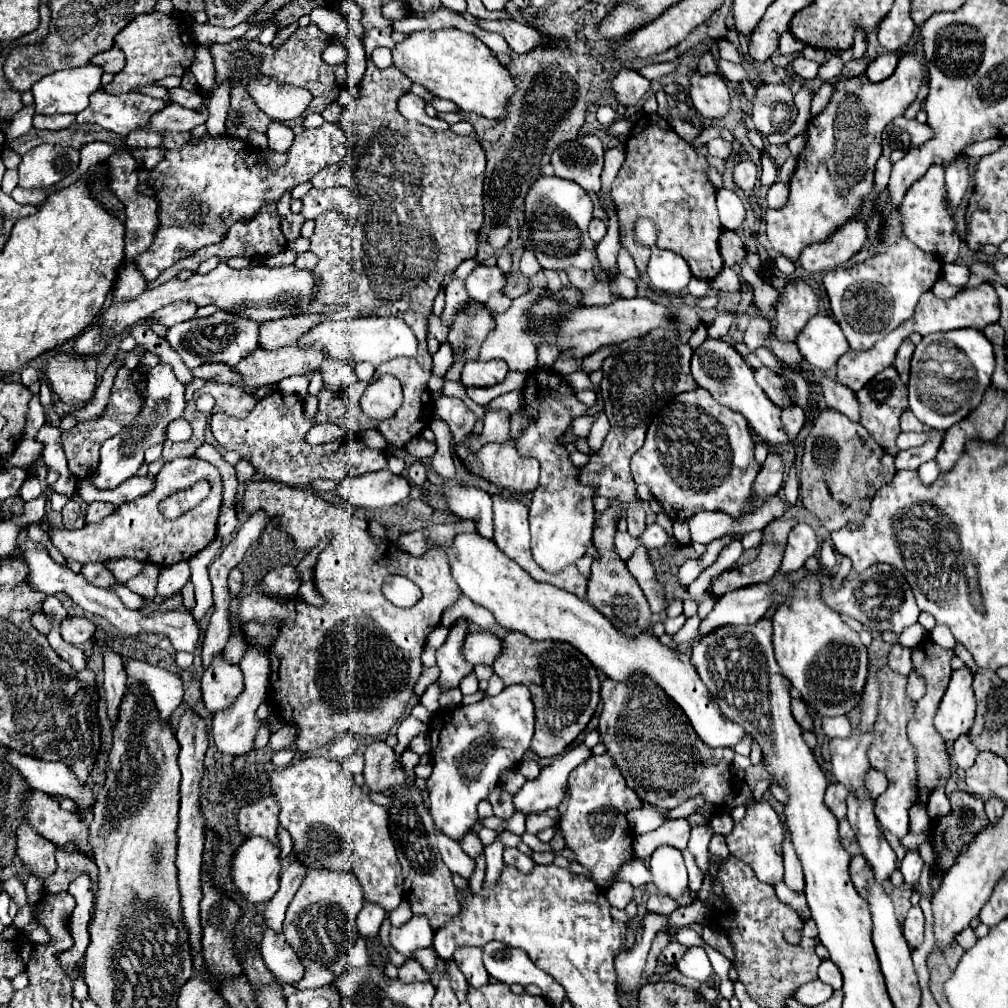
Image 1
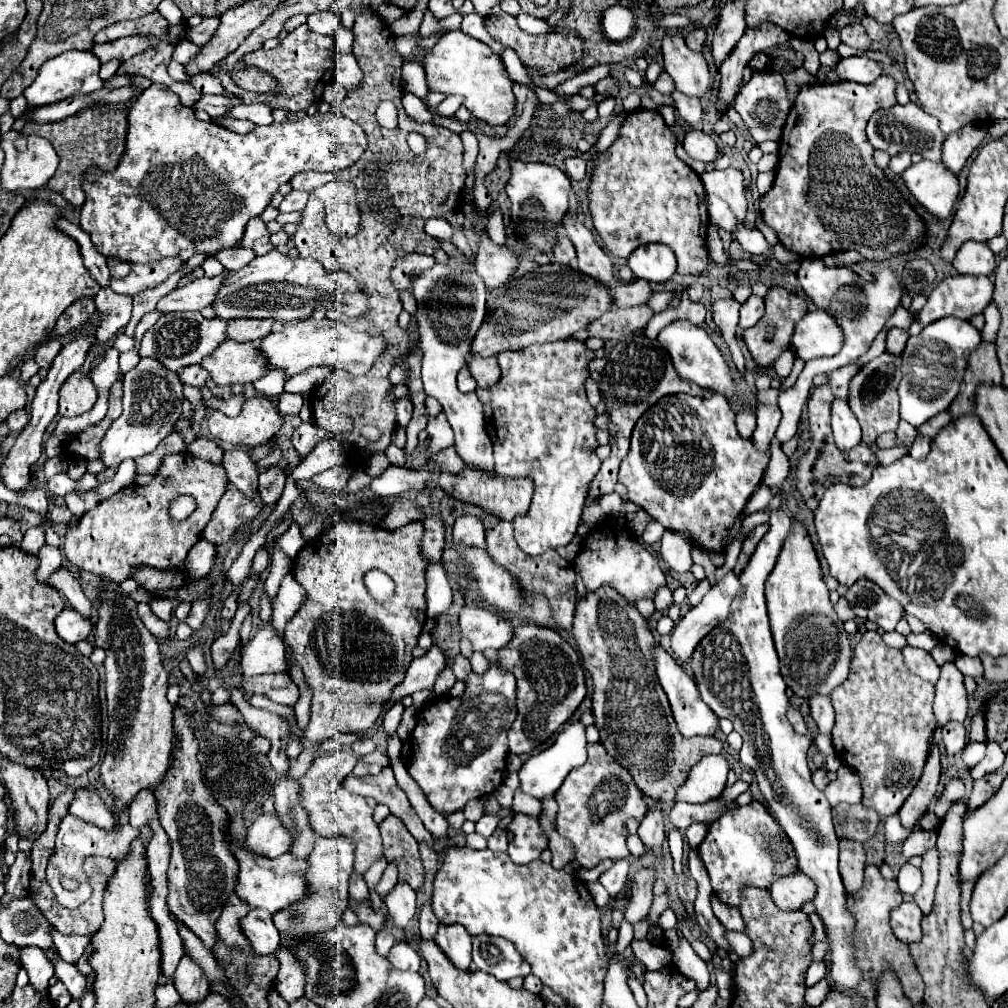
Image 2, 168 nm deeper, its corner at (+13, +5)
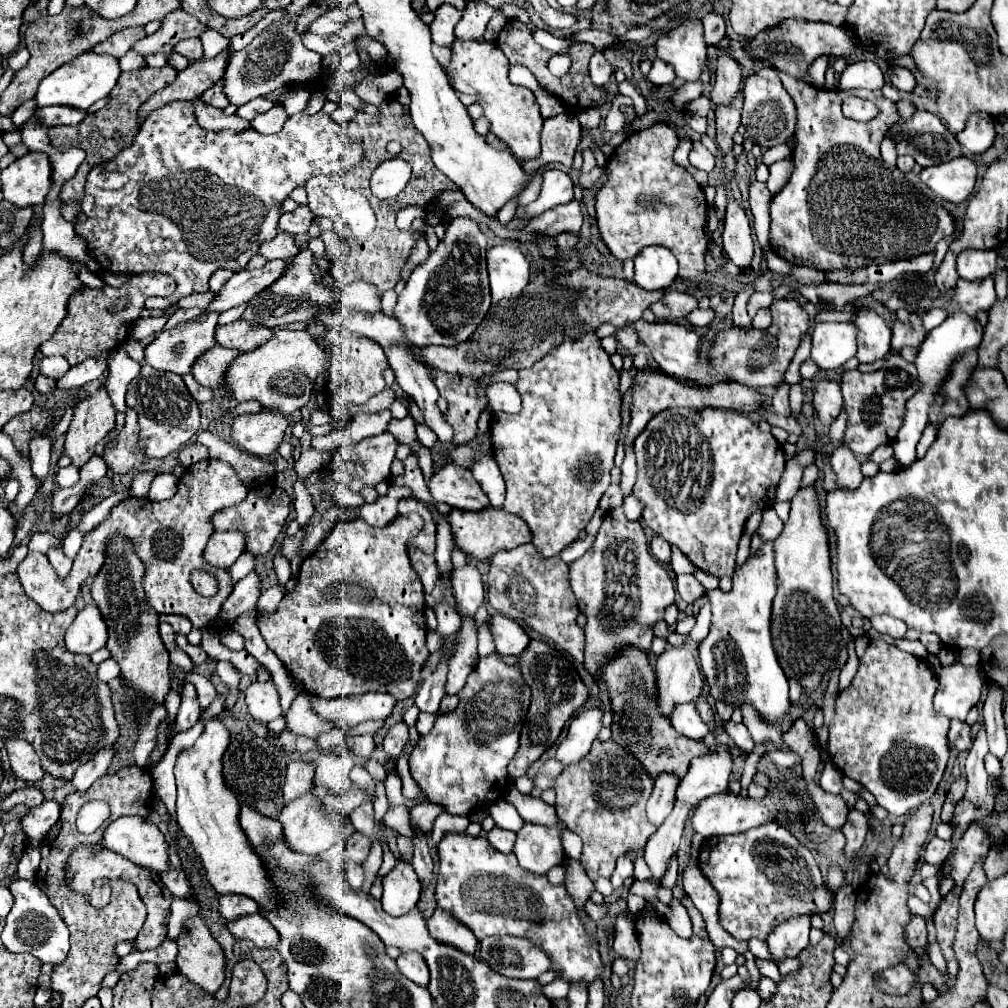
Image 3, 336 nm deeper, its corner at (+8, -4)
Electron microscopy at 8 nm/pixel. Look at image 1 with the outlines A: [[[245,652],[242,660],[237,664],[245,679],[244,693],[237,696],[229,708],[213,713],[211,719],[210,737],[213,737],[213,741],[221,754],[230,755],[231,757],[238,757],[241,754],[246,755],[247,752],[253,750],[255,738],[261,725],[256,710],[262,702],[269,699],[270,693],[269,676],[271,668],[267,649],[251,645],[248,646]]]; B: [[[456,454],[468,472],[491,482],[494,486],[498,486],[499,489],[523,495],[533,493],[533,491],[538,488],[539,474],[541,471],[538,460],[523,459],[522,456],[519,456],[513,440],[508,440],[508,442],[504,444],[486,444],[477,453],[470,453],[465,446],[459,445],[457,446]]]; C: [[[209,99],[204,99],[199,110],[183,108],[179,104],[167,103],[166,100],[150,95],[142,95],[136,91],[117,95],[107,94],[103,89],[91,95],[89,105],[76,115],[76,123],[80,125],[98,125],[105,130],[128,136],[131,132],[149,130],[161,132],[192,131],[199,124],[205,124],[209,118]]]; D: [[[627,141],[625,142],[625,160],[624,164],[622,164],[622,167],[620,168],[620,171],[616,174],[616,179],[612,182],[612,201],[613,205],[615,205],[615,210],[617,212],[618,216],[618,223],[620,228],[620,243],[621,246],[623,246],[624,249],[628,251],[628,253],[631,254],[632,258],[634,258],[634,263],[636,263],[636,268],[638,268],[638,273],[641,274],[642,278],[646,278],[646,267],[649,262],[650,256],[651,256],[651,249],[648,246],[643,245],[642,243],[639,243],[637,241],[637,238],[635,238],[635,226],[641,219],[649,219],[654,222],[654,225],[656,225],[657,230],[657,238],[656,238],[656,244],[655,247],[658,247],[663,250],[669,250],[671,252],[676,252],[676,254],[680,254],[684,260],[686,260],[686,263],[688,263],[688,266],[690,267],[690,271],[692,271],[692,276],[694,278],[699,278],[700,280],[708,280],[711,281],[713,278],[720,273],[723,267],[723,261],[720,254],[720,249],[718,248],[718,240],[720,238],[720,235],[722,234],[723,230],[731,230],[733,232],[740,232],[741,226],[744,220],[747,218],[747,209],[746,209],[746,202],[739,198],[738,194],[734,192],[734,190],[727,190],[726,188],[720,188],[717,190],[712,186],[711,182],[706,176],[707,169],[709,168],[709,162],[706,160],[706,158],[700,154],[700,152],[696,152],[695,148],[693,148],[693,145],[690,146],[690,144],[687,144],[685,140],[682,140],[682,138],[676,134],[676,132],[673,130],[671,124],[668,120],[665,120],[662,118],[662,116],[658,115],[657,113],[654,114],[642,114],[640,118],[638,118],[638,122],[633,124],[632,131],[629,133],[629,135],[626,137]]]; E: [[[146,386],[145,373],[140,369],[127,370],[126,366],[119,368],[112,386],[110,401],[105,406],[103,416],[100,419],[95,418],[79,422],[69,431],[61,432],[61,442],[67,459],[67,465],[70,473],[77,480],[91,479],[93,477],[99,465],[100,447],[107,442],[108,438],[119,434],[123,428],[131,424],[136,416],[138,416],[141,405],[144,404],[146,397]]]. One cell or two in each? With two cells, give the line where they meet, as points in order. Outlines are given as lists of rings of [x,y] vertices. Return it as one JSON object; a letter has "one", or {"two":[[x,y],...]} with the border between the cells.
{"A":"one","B":"one","C":{"two":[[167,103],[150,121],[148,129]]},"D":{"two":[[717,190],[716,208],[718,219],[723,229]]},"E":"one"}

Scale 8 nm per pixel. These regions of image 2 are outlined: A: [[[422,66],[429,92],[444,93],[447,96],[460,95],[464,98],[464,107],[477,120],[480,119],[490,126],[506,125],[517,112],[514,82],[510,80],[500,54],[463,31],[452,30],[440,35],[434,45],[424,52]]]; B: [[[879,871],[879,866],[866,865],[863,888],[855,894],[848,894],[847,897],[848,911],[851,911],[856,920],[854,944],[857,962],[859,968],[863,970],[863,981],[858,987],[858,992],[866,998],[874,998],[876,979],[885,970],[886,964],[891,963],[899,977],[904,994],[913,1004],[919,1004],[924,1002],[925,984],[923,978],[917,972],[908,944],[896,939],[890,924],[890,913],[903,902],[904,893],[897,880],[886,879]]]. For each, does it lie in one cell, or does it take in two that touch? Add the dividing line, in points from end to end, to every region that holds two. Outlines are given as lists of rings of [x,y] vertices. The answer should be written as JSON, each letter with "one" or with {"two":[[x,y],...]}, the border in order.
{"A":"one","B":"one"}

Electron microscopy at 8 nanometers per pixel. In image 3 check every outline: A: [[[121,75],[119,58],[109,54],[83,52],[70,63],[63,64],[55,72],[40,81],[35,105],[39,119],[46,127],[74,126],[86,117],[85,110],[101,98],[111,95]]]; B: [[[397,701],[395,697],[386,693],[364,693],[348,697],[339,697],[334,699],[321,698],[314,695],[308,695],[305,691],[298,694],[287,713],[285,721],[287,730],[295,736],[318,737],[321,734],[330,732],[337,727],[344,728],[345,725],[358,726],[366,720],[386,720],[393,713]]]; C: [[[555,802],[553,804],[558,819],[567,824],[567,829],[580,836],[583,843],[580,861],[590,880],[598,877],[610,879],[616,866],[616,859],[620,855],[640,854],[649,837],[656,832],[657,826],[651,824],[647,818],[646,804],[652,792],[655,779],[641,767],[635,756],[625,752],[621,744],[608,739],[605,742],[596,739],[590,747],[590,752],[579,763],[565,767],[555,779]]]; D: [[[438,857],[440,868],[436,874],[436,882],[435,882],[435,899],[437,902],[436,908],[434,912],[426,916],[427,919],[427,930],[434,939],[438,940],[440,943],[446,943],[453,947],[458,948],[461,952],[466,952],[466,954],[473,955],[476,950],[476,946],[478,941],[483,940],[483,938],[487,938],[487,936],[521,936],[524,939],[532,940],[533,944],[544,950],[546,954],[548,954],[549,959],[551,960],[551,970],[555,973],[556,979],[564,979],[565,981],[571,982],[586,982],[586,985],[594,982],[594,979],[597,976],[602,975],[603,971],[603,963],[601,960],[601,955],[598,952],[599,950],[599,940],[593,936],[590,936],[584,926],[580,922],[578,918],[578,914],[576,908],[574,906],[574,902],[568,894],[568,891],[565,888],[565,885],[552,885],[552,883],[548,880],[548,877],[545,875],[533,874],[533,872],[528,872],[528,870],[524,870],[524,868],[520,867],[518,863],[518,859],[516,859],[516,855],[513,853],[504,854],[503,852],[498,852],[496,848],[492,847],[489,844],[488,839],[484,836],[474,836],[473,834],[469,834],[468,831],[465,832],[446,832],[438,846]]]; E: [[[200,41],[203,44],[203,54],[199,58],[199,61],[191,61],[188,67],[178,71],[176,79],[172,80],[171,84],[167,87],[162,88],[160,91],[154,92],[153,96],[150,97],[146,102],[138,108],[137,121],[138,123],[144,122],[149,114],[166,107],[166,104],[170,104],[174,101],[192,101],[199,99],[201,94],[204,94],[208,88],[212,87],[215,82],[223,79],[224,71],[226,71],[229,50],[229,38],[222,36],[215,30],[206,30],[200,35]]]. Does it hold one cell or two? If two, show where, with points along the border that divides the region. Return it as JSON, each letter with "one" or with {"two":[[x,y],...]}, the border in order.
{"A":{"two":[[37,108],[48,105],[68,105],[84,110]]},"B":{"two":[[310,695],[310,702],[315,711],[322,718],[333,722],[337,726]]},"C":"one","D":{"two":[[437,906],[442,907],[458,919],[478,940]]},"E":{"two":[[229,47],[213,57],[199,61]]}}

